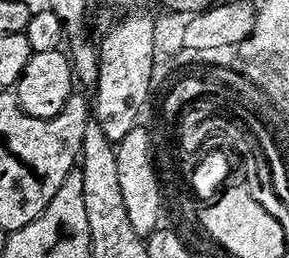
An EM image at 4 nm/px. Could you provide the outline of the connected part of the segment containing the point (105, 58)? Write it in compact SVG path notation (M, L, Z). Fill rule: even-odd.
M127 16L115 24L97 44L99 77L93 89L93 120L105 130L105 138L118 142L137 127L135 120L147 104L147 95L153 89L153 30L156 21L147 16Z

